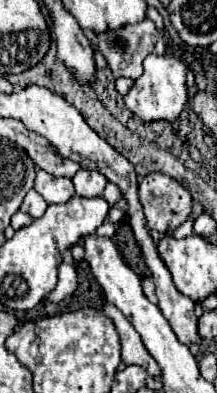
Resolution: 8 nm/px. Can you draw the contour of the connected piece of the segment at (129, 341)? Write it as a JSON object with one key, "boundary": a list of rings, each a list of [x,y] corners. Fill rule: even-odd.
{"boundary":[[[105,302],[105,306],[103,306],[103,314],[113,318],[115,328],[117,328],[117,332],[121,336],[121,358],[123,358],[123,362],[143,366],[151,376],[159,376],[161,370],[159,370],[155,358],[147,352],[147,348],[141,342],[141,336],[131,326],[131,322],[109,302]]]}

